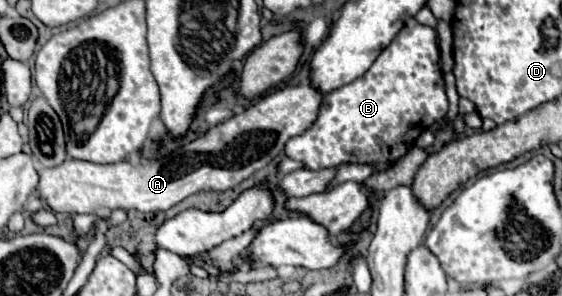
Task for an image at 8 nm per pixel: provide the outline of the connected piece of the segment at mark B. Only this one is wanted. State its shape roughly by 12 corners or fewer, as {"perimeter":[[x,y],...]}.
{"perimeter":[[407,22],[287,140],[305,170],[385,172],[447,114],[435,30]]}

